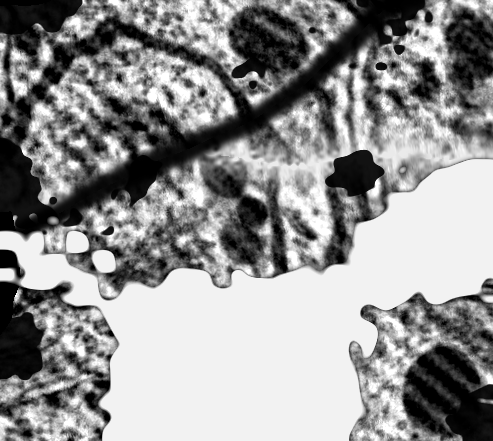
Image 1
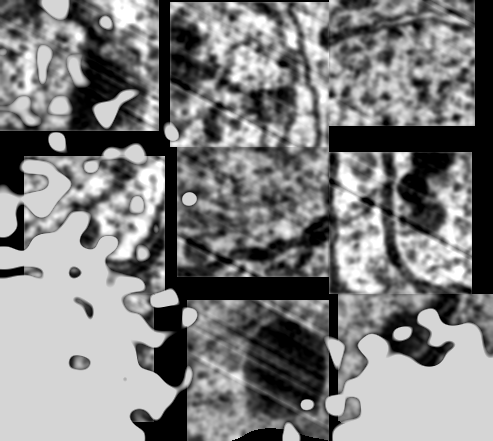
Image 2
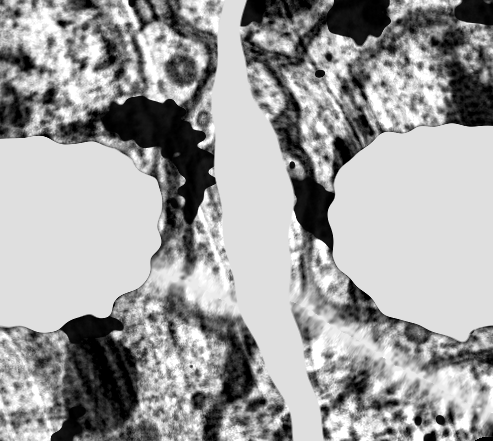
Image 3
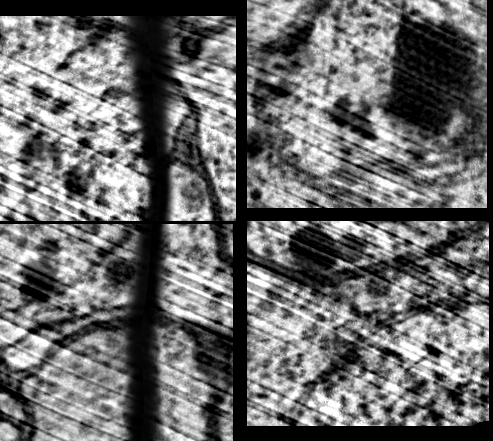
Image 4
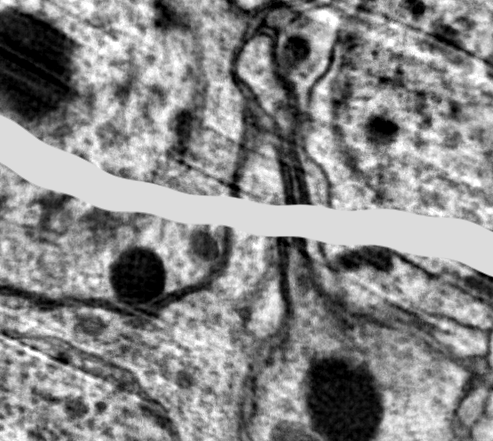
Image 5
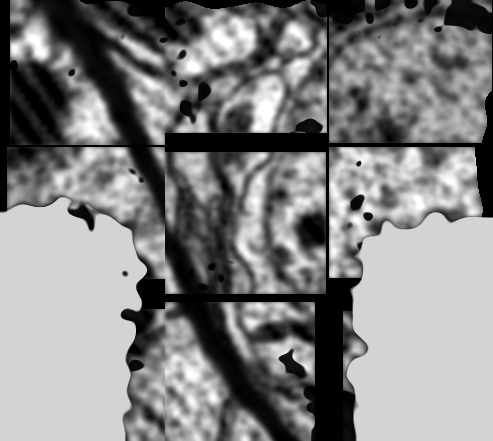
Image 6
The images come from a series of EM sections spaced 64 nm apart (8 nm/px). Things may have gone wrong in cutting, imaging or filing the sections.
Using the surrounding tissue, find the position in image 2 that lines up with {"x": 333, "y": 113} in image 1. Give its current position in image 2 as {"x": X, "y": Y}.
{"x": 327, "y": 93}

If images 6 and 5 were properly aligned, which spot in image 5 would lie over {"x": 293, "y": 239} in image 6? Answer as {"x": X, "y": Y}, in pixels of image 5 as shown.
{"x": 362, "y": 139}

